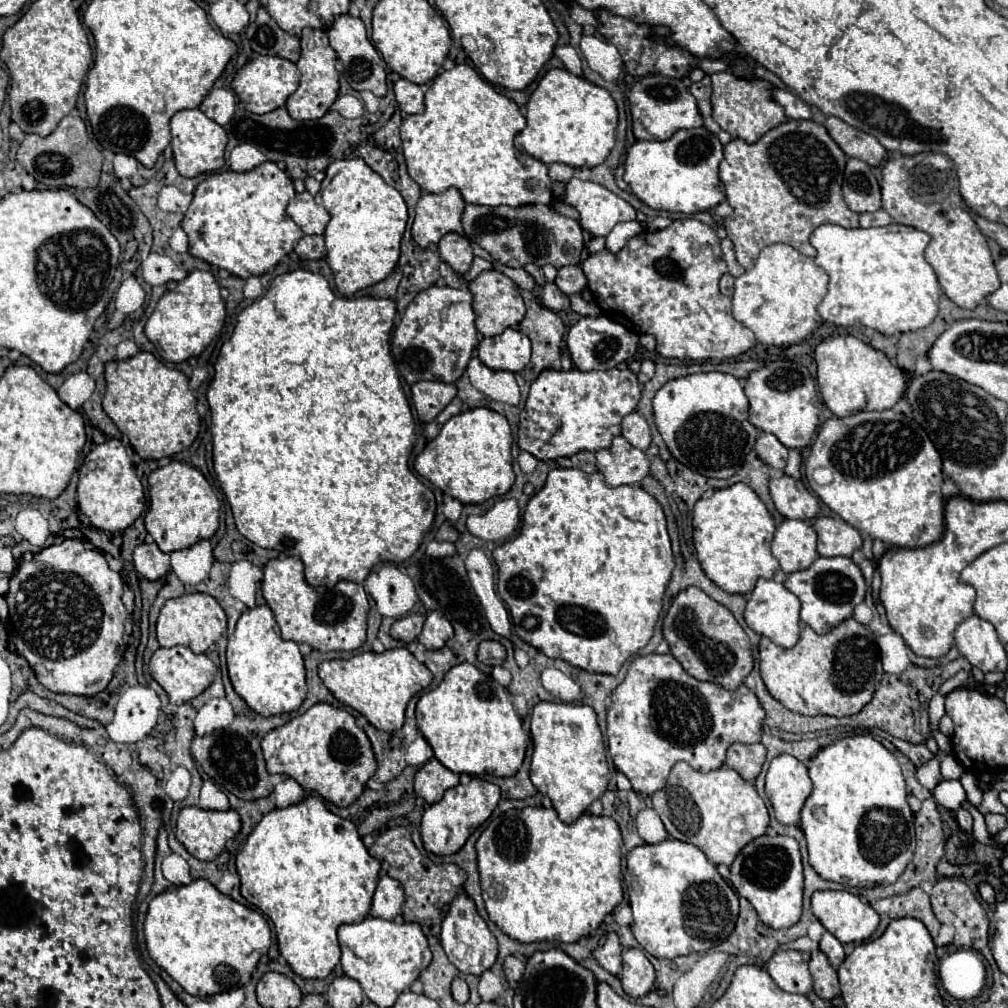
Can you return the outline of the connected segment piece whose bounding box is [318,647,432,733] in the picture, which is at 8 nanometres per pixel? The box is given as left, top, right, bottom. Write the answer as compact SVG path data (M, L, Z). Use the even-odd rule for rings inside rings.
M406 647L384 653L360 653L350 659L324 661L318 667L318 677L340 703L362 713L376 729L390 733L404 725L404 711L408 701L432 683L432 673L428 667L416 661L416 657Z

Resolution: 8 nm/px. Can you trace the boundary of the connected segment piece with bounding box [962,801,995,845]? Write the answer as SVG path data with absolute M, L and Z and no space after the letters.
M964 801L964 803L962 803L962 807L964 807L964 809L968 809L973 817L974 826L972 835L974 839L982 844L995 845L995 843L991 839L990 834L988 833L985 818L978 811L978 809L976 807L972 807L972 805L968 803L968 801Z

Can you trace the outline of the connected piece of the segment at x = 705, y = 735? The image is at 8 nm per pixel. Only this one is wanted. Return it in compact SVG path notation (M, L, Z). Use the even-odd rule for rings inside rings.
M652 653L652 655L636 657L636 659L630 663L630 667L628 667L626 679L612 691L612 703L610 703L610 707L608 707L608 729L606 729L606 733L608 733L610 755L612 755L612 761L614 761L616 769L622 771L622 773L630 779L632 789L634 789L636 793L648 797L648 795L660 791L660 789L666 785L668 773L670 773L670 769L672 769L678 761L686 761L686 763L690 763L696 771L708 773L708 771L714 771L714 769L718 769L718 767L724 765L724 761L726 761L726 749L728 749L732 743L736 743L736 741L740 741L740 743L758 743L758 741L760 741L760 735L762 735L764 719L766 719L766 711L764 711L762 703L758 701L758 697L756 697L746 685L740 685L736 691L726 691L726 689L720 687L720 685L714 685L714 683L708 683L708 681L698 681L698 679L690 677L690 675L682 669L682 665L674 659L672 653L666 653L666 655Z

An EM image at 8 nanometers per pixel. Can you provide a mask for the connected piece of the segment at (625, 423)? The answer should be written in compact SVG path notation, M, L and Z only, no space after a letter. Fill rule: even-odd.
M630 413L622 419L622 435L640 451L646 451L650 445L650 427L640 413Z

